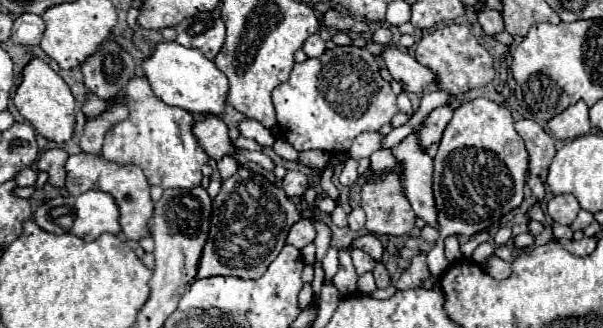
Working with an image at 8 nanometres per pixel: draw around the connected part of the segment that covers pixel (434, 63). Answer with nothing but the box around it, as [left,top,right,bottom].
[415,23,497,95]

